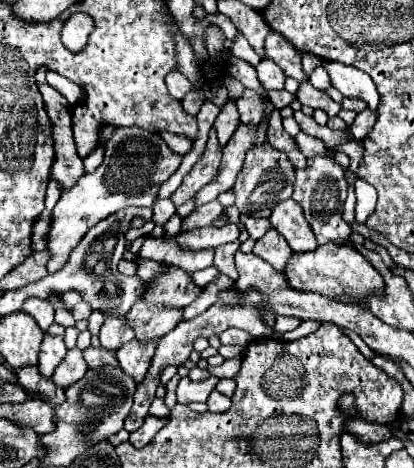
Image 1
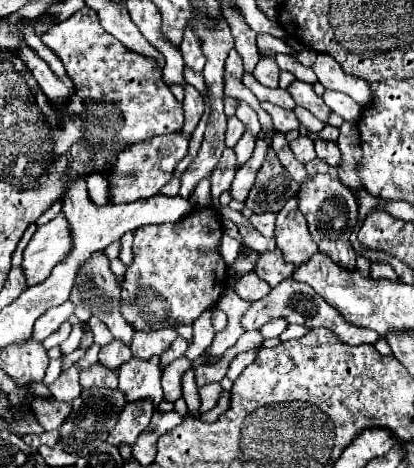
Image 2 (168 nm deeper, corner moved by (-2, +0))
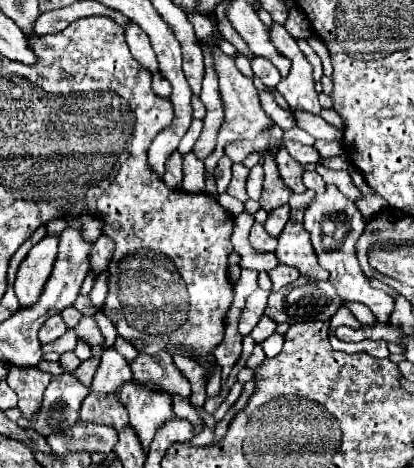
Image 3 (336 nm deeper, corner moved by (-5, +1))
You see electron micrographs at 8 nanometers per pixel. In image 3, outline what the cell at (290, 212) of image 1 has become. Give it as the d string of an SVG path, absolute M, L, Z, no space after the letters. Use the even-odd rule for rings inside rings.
M292 194L290 198L290 208L292 216L278 236L278 248L276 248L276 258L280 264L294 266L302 276L308 276L312 280L328 280L328 272L320 268L316 252L310 244L310 236L306 236L306 230L302 228L302 216L304 216L304 206L302 204L304 194Z

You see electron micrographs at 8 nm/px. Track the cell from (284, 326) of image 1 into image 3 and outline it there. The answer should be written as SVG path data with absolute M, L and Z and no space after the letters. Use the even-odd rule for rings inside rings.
M262 316L260 322L254 326L254 330L250 332L250 336L256 340L256 344L260 344L260 342L264 342L274 332L276 332L276 324L268 316Z

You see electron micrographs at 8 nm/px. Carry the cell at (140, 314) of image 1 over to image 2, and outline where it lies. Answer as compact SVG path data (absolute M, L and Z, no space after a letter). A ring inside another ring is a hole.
M163 327L157 331L139 331L135 329L133 341L131 341L131 351L139 359L149 359L151 355L161 355L167 345L177 337L177 331L173 327Z

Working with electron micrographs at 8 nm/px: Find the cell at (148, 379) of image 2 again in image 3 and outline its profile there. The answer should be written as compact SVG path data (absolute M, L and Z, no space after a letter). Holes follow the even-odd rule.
M130 382L120 388L120 402L128 410L130 426L136 432L142 450L148 452L154 434L164 426L164 422L174 418L170 396L154 396L154 392L142 392L142 388L134 388Z

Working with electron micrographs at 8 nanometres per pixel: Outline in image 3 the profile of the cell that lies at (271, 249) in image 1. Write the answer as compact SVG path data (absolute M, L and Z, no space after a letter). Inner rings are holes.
M278 264L274 270L268 272L270 274L270 280L272 280L272 290L280 290L282 286L288 286L292 284L296 278L298 278L298 270L296 268L290 268L290 266L284 266L284 264Z

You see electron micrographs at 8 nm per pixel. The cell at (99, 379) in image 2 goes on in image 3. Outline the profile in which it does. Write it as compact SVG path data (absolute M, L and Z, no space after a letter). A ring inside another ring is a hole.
M90 392L84 400L80 420L112 426L116 432L120 432L128 424L126 410L122 408L122 404L118 404L118 396L94 396L94 392Z

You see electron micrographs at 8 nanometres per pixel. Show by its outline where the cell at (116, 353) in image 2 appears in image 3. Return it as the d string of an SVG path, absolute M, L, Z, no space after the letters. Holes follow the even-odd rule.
M110 348L100 358L100 366L94 374L90 390L100 394L114 394L124 382L130 380L132 380L130 366L126 364L126 360L122 360L122 356L118 356L118 352L114 352L114 348Z

